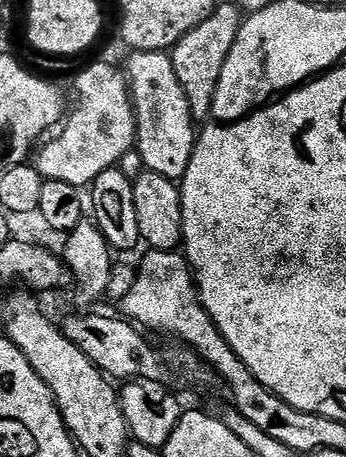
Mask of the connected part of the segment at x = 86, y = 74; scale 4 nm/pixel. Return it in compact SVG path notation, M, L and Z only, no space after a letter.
M114 64L88 65L75 78L74 92L78 97L72 100L72 107L69 109L60 131L53 138L50 138L55 138L55 140L47 139L37 149L36 167L38 173L47 180L72 182L72 186L85 189L93 184L96 177L104 174L104 170L117 166L124 158L124 154L135 151L138 138L138 123L134 113L134 99L130 97L130 81L125 71L119 65L118 68Z

